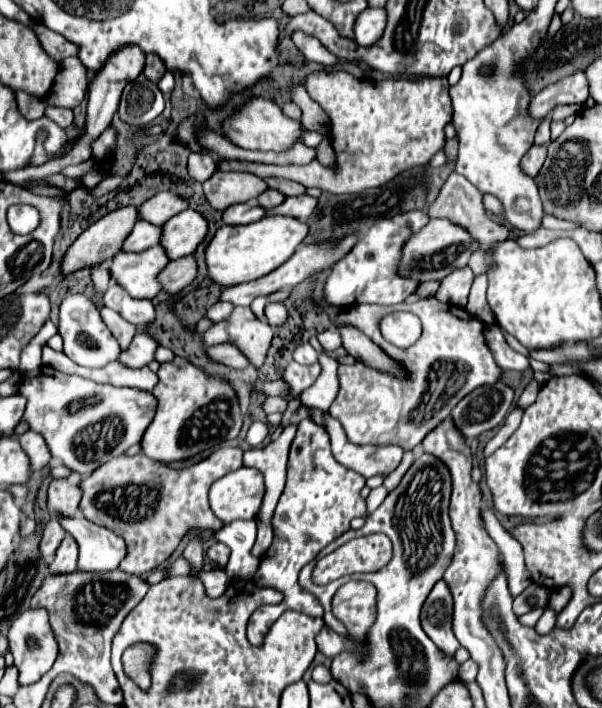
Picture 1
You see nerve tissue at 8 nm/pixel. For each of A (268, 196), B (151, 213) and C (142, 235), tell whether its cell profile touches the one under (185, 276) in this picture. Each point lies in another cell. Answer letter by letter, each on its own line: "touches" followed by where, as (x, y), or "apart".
A: apart
B: apart
C: apart

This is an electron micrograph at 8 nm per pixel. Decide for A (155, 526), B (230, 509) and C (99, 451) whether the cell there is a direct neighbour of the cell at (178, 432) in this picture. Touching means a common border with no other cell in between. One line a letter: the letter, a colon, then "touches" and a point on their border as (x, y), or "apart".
A: touches (153, 458)
B: apart
C: touches (153, 415)

